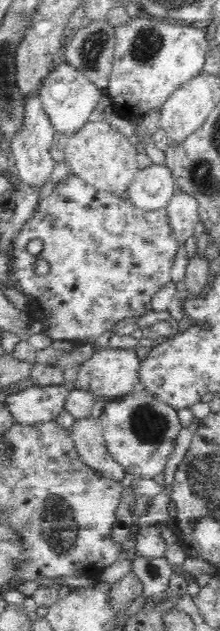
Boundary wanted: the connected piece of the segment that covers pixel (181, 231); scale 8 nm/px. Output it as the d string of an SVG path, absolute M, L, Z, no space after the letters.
M176 185L165 208L174 240L176 240L178 246L184 246L186 241L192 235L194 236L194 229L198 225L199 203L197 199L184 193L180 186Z

